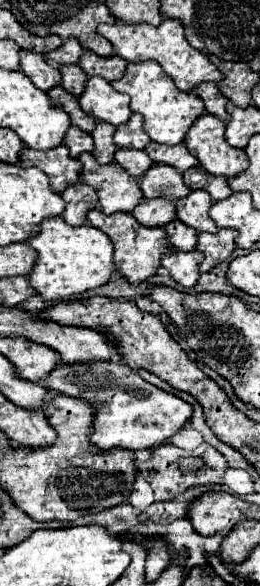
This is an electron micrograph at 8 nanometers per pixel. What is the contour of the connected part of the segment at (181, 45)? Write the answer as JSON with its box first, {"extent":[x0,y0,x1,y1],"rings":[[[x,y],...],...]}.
{"extent":[98,19,222,91],"rings":[[[164,19],[162,25],[158,27],[148,25],[148,23],[128,25],[124,21],[116,21],[112,25],[98,25],[98,33],[106,37],[114,45],[116,55],[126,59],[128,63],[140,63],[146,59],[158,61],[180,91],[192,91],[196,85],[206,83],[206,81],[214,81],[214,83],[222,81],[222,73],[218,71],[218,67],[212,65],[204,53],[200,53],[186,41],[184,27],[176,19]]]}

